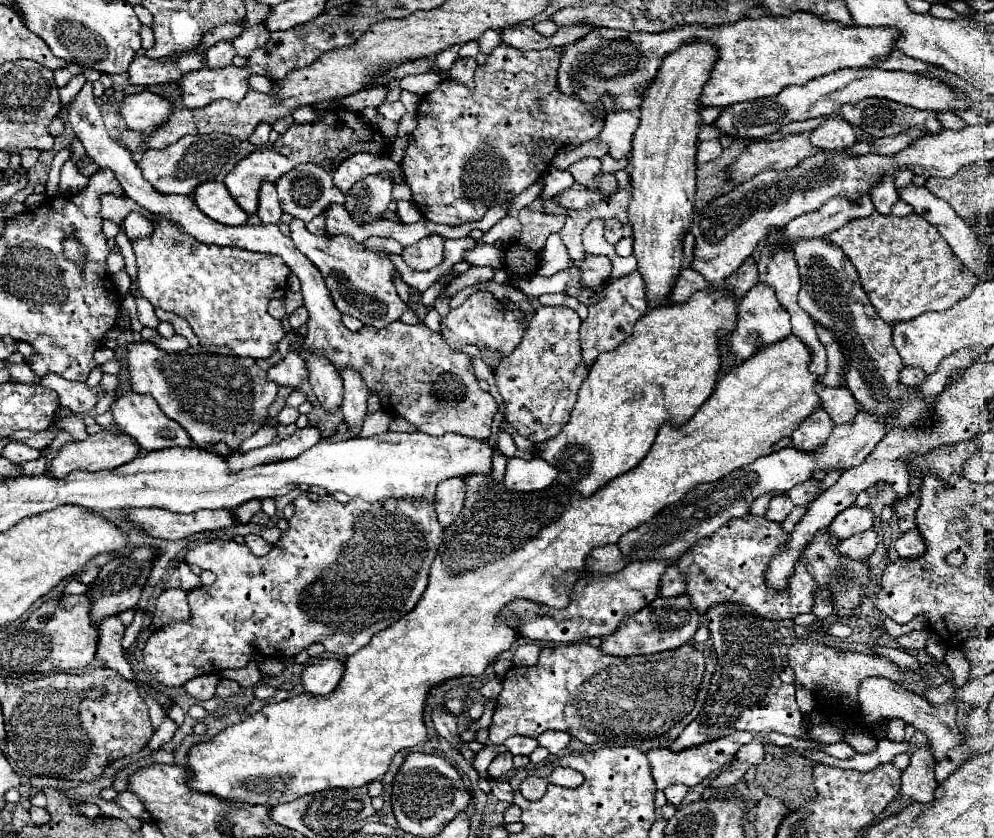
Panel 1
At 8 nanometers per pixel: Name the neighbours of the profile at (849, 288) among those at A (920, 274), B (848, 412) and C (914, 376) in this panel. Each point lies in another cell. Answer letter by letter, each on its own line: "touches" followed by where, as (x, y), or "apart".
A: touches (860, 280)
B: touches (853, 396)
C: touches (903, 383)

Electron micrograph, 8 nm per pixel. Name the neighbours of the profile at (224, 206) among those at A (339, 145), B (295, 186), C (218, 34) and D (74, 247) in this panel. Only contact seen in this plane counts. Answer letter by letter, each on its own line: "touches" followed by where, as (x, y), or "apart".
A: touches (234, 198)
B: apart
C: apart
D: apart

